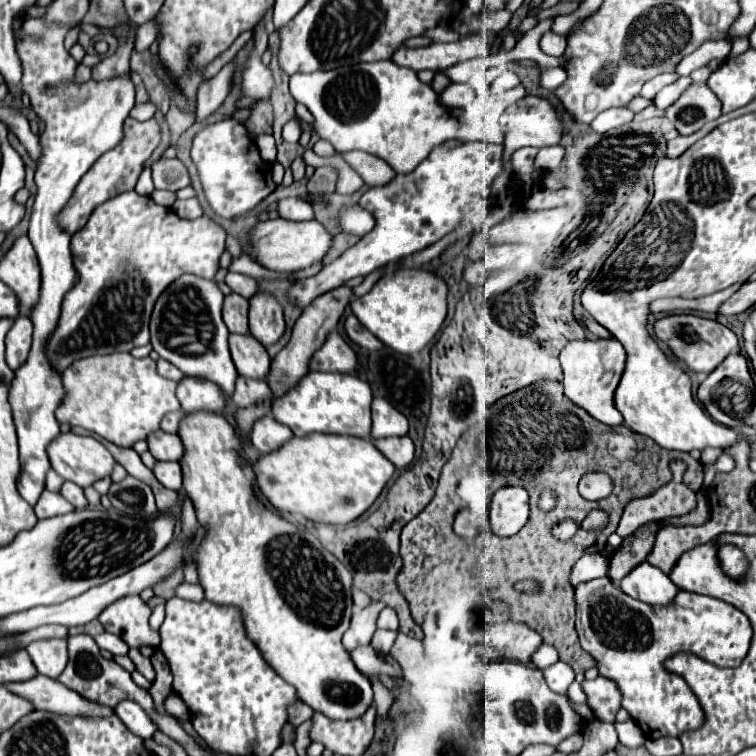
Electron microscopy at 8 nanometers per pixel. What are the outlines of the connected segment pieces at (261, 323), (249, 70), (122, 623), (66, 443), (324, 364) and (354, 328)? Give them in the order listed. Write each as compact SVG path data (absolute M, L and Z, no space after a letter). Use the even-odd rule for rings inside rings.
M257 293L249 299L249 333L263 345L275 345L285 333L283 311L279 303L263 293Z
M261 25L255 31L257 31L257 39L241 75L241 95L257 101L269 101L275 89L275 79L271 69L261 61L267 49L267 33Z
M127 595L111 603L101 615L99 621L103 623L105 631L119 635L129 647L157 647L159 633L151 631L149 627L149 605L139 595Z
M61 433L59 439L55 439L49 447L47 447L47 455L51 461L53 471L57 471L65 481L73 481L79 487L89 487L95 481L103 479L103 477L111 477L113 467L115 467L115 457L109 453L109 449L97 441L95 437L87 435L75 435L75 433Z
M333 329L327 335L327 341L311 359L311 371L339 371L339 373L355 373L357 357L355 351L343 341L343 337Z
M349 315L349 317L347 317L347 321L345 321L345 331L347 331L349 339L351 339L353 343L357 343L359 347L363 347L363 349L369 349L369 351L379 351L379 349L383 349L383 343L381 343L375 335L371 335L371 333L357 321L355 315Z

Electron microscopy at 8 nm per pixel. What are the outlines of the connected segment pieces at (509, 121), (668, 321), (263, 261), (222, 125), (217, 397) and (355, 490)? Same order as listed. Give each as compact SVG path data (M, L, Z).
M525 95L523 99L519 99L517 103L509 105L503 115L501 115L501 129L505 133L505 141L503 141L505 163L505 171L495 179L492 185L492 195L495 196L504 189L510 182L513 174L513 167L510 163L513 151L517 151L519 147L525 145L533 145L533 147L547 147L547 145L559 145L561 137L565 135L565 125L561 121L561 117L557 115L557 109L543 97L535 97L535 95Z
M667 315L661 317L659 321L655 321L653 331L657 335L659 341L667 343L667 347L673 351L673 355L691 371L695 373L711 373L729 353L733 353L737 349L737 337L731 329L727 329L725 325L711 321L711 319L703 319L697 315Z
M273 219L273 221L261 221L257 227L251 231L249 241L247 241L247 255L253 257L259 265L277 271L277 273L287 273L295 275L301 269L307 269L321 261L333 247L333 235L317 221L285 221L285 219Z
M225 119L199 129L191 143L191 161L197 167L199 181L211 209L223 219L243 217L275 191L271 165L259 157L259 149L255 141L247 137L247 129L233 119Z
M185 377L179 381L177 399L185 413L211 411L221 413L229 401L229 397L221 391L219 385L199 377Z
M311 433L307 437L293 437L285 447L273 451L271 455L263 455L253 463L257 473L257 485L261 493L273 503L279 511L301 513L317 523L333 523L345 525L355 521L361 513L365 513L375 499L381 495L383 487L395 473L395 465L381 455L381 451L369 441L361 437L347 435L327 435L327 433Z

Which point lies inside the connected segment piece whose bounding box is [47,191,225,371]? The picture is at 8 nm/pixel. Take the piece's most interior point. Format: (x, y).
(131, 248)

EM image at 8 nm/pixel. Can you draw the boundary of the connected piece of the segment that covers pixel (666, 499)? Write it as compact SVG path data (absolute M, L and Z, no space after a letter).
M674 460L670 464L673 478L671 483L665 487L657 489L649 497L633 499L627 503L623 517L617 527L619 537L631 535L631 531L639 529L643 523L653 523L653 521L663 521L671 517L681 517L693 511L697 499L695 491L691 491L682 482L682 477L687 469L686 464L681 460Z

